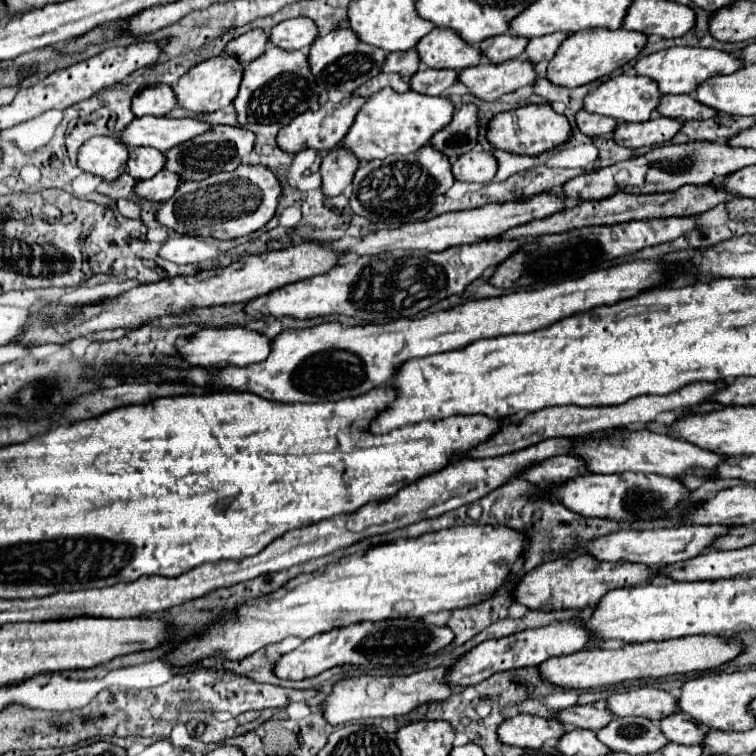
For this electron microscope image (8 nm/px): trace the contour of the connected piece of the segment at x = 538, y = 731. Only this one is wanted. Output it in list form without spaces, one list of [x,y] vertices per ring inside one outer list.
[[[518,714],[516,718],[504,720],[498,726],[498,740],[508,746],[520,748],[540,748],[546,740],[558,740],[564,734],[564,728],[558,720],[546,720],[530,714]]]

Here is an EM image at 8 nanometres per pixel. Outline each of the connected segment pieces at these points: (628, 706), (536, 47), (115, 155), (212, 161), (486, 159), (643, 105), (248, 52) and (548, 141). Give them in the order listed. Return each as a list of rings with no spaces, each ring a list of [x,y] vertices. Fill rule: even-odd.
[[[636,688],[622,694],[610,694],[606,702],[612,716],[642,716],[652,720],[670,716],[678,704],[674,696],[656,688]]]
[[[558,32],[558,34],[548,34],[546,38],[530,38],[528,46],[524,50],[524,58],[530,60],[536,68],[538,76],[546,74],[546,66],[552,60],[552,56],[556,54],[556,50],[560,48],[560,44],[564,42],[568,34]]]
[[[108,136],[90,138],[78,150],[78,168],[108,182],[126,172],[126,160],[128,148],[120,140]]]
[[[214,126],[210,134],[200,134],[198,138],[192,138],[190,142],[182,142],[166,152],[166,170],[178,174],[180,182],[192,182],[192,180],[202,180],[208,178],[210,174],[216,172],[230,172],[236,170],[242,162],[248,160],[248,154],[254,148],[256,136],[242,128],[242,126]]]
[[[470,150],[452,164],[452,174],[460,182],[488,184],[496,174],[496,158],[484,150]]]
[[[622,74],[622,76],[602,82],[594,92],[586,94],[584,110],[592,114],[610,116],[620,122],[646,122],[652,118],[652,112],[656,110],[658,102],[660,102],[660,92],[658,92],[658,86],[650,78]]]
[[[250,30],[234,40],[230,40],[224,48],[224,54],[236,58],[240,64],[248,64],[258,58],[268,46],[268,34],[264,30]]]
[[[526,104],[510,112],[500,112],[492,116],[486,128],[486,138],[494,148],[522,156],[538,156],[546,150],[564,144],[570,138],[570,124],[566,116],[556,114],[550,104]]]

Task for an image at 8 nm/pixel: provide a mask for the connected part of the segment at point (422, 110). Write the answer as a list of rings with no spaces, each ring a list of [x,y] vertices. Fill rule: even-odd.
[[[386,88],[366,100],[366,104],[356,114],[346,138],[342,140],[342,146],[350,150],[360,162],[370,162],[376,158],[382,160],[390,154],[412,154],[428,144],[430,138],[452,120],[452,114],[454,106],[448,98],[422,96],[412,90],[398,94]]]

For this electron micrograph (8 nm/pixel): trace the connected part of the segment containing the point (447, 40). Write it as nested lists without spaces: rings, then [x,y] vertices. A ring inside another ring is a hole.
[[[434,28],[426,34],[416,44],[416,52],[420,62],[428,68],[450,68],[458,72],[482,62],[482,54],[476,46],[466,44],[454,30],[446,28]]]

